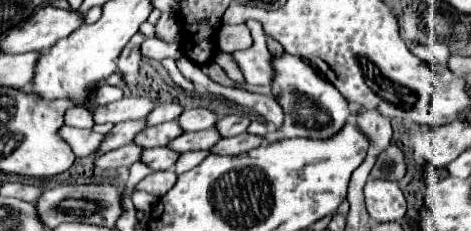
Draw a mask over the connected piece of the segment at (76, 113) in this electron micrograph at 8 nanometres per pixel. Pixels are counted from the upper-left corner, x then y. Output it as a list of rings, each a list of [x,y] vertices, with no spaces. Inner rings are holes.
[[[75,106],[67,110],[64,116],[64,123],[68,126],[83,129],[92,129],[95,124],[90,110],[85,106]]]

